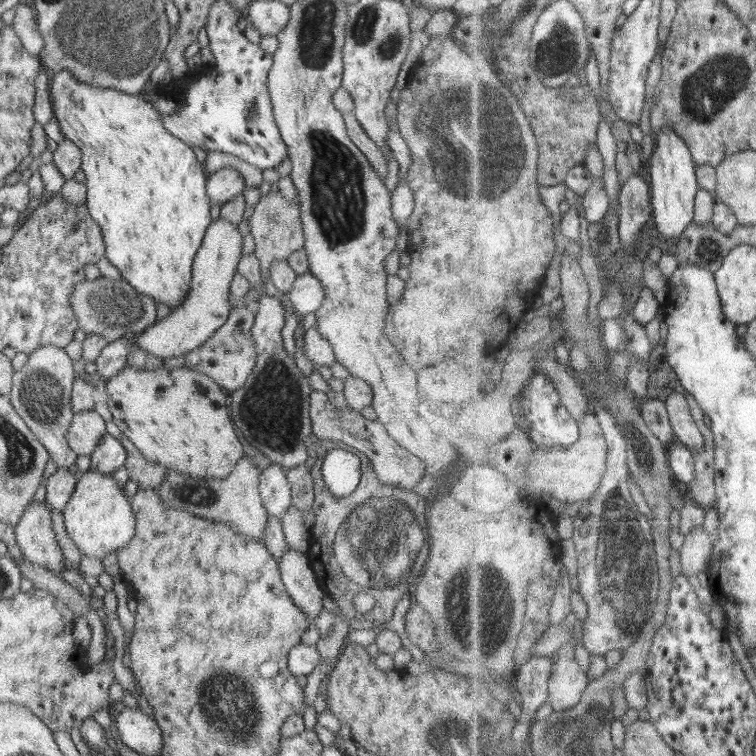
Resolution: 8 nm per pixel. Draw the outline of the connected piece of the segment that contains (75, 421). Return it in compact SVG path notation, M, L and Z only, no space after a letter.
M92 408L73 413L66 440L76 454L91 455L106 432L104 418Z

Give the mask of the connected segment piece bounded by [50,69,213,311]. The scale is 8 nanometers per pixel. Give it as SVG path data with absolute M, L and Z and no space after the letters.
M62 69L51 74L51 102L53 114L58 120L58 128L64 138L72 140L80 152L82 152L82 170L86 175L86 202L85 207L89 215L98 223L105 241L105 258L119 269L122 280L128 281L128 284L138 293L150 296L155 303L166 303L175 310L189 292L192 282L192 264L196 252L202 245L205 232L213 221L210 216L210 198L206 194L207 173L205 167L198 159L192 148L188 147L180 138L174 137L162 123L162 113L157 111L148 100L144 100L142 94L120 93L116 89L96 87L82 81L78 81L70 71Z

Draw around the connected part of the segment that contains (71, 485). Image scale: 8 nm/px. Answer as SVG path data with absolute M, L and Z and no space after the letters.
M58 467L49 478L45 486L45 500L48 506L63 513L68 499L72 497L78 479L74 469Z

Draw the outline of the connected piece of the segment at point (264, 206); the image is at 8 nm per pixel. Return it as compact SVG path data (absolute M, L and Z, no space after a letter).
M278 191L264 195L260 198L258 204L254 206L248 214L251 225L251 233L255 239L255 256L259 259L261 267L261 281L256 288L252 288L244 298L241 299L247 308L257 307L258 301L264 295L266 281L265 277L269 277L269 267L276 260L285 260L293 254L294 251L303 248L303 227L301 222L301 212L297 209L298 200L290 204L286 198Z

